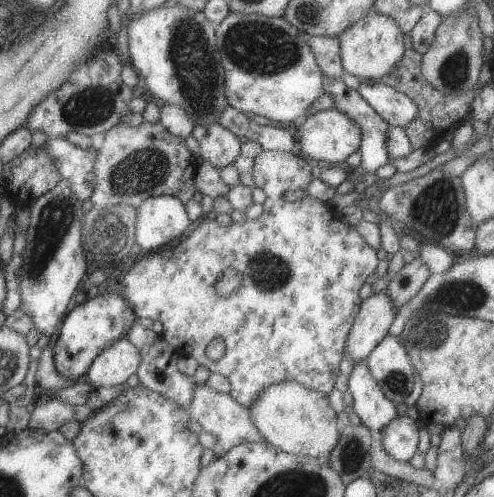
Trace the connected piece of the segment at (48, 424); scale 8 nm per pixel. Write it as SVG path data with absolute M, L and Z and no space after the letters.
M55 399L43 400L39 406L29 407L27 427L47 432L57 431L67 421L73 421L73 407Z

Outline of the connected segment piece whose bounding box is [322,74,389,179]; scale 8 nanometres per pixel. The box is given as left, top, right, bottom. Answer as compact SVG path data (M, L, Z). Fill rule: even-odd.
M322 74L322 92L333 100L333 109L347 115L360 130L360 167L365 172L365 178L374 179L373 173L379 166L389 162L385 146L388 124L359 96L359 93L347 87L341 79L332 79Z

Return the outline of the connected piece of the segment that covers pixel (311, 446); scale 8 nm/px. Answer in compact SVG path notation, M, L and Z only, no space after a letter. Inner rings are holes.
M295 380L279 381L266 386L254 398L248 412L263 440L292 455L329 456L340 435L336 424L337 414L329 405L327 397Z

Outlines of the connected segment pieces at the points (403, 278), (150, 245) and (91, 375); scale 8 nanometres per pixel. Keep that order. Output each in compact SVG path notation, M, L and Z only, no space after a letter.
M419 257L411 258L409 262L404 262L403 266L394 274L384 290L388 297L396 304L396 307L399 308L421 288L421 285L427 280L429 275L429 269L421 262Z
M159 195L156 197L146 198L139 203L136 210L135 221L135 242L144 250L156 250L161 248L173 238L180 237L181 233L187 228L190 223L187 216L184 203L182 203L176 196Z
M121 338L99 352L85 371L83 380L94 388L123 385L135 374L139 363L139 349Z

